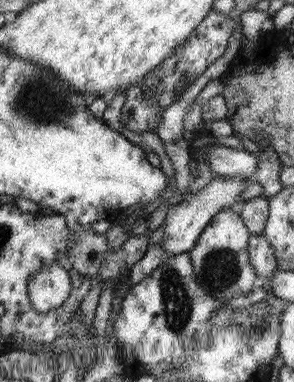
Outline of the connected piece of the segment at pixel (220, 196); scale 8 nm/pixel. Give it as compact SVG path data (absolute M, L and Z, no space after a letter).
M217 176L198 193L191 195L188 200L170 207L164 220L164 234L160 238L160 249L174 255L189 253L195 246L200 233L204 232L210 219L220 213L222 209L237 210L242 204L240 194L244 191L244 179L250 177L226 177Z

